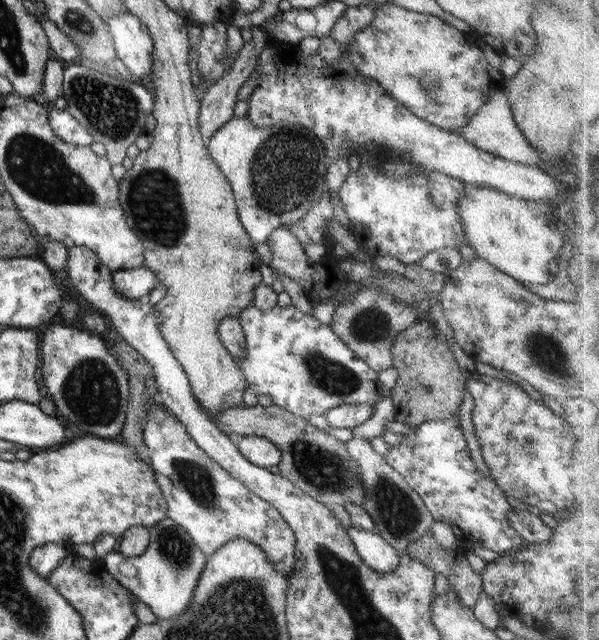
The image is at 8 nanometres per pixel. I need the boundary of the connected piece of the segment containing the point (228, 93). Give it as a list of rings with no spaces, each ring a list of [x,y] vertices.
[[[250,25],[250,31],[252,31],[252,39],[250,42],[245,42],[243,47],[240,48],[235,61],[232,63],[232,67],[230,67],[230,71],[222,79],[218,79],[216,84],[210,84],[199,99],[201,104],[199,110],[199,131],[204,136],[206,142],[234,116],[239,89],[256,69],[258,57],[260,57],[262,49],[264,49],[267,36],[264,35],[262,28],[258,25]]]

